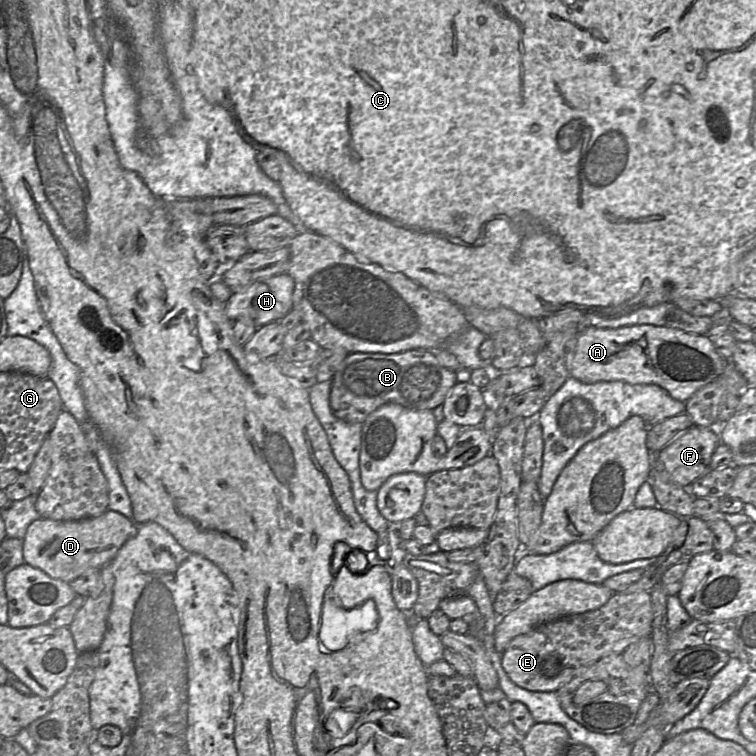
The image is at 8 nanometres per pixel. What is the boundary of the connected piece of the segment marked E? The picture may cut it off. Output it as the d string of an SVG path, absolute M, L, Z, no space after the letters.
M646 591L614 593L600 608L582 614L542 623L528 633L518 635L502 653L502 667L510 680L529 691L557 691L580 667L588 666L611 654L623 654L633 642L651 635L653 609L651 593Z

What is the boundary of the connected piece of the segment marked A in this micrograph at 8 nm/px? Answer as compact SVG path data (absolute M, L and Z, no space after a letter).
M635 325L619 328L585 327L566 357L569 375L582 383L623 381L654 384L675 400L686 402L701 387L717 378L730 359L721 357L712 340L666 326Z

